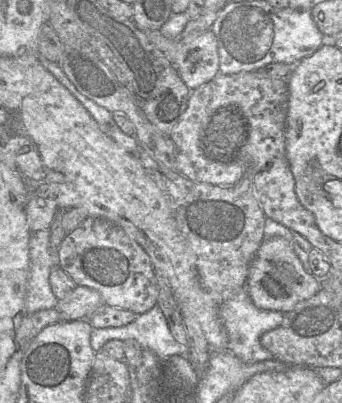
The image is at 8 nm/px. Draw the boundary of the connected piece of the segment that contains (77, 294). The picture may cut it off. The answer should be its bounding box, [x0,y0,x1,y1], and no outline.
[54,286,103,321]

